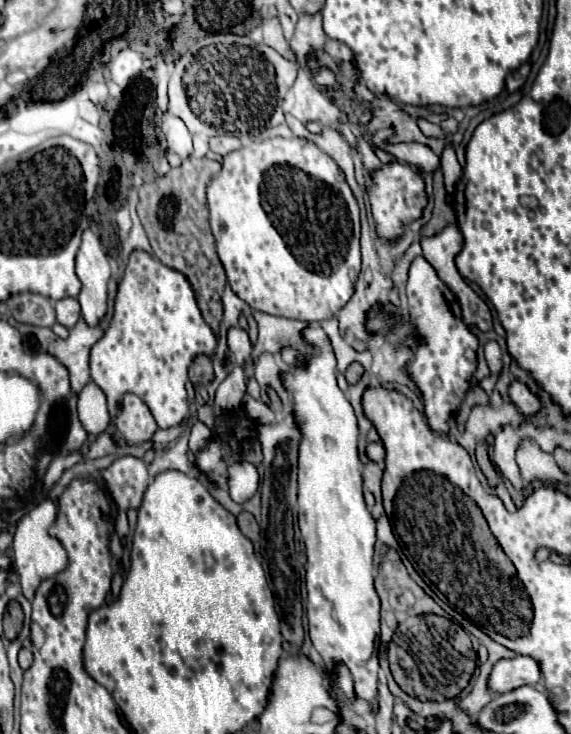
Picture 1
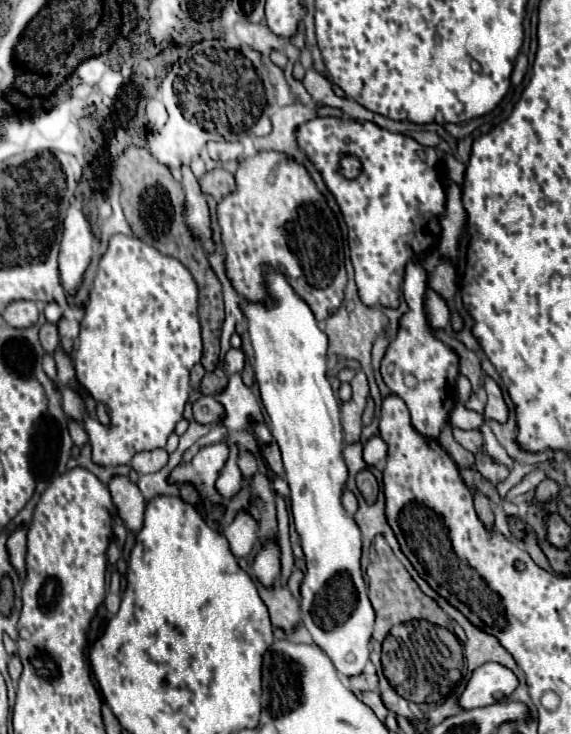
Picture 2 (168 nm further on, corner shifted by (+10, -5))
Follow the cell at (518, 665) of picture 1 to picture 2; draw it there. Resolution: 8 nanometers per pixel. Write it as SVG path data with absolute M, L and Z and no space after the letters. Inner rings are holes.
M485 663L477 667L463 691L459 705L463 709L485 707L509 697L519 685L517 675L497 663Z

